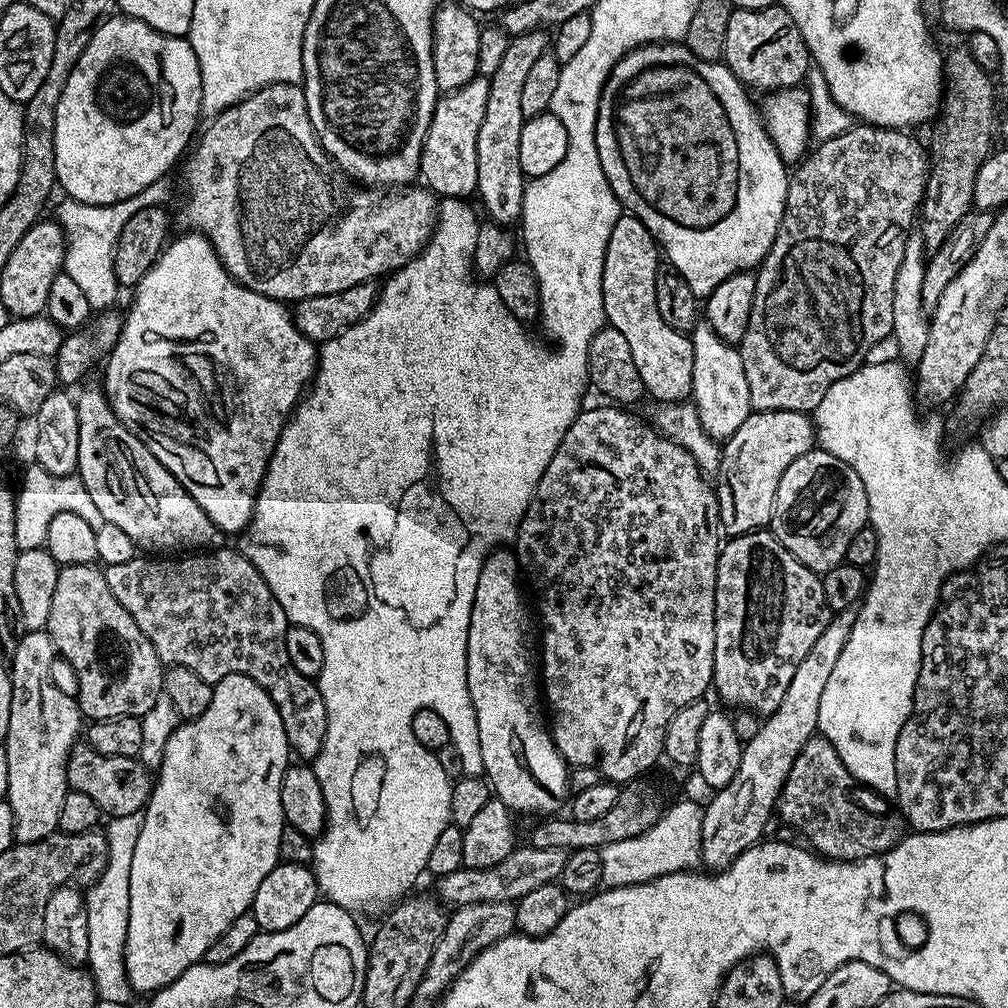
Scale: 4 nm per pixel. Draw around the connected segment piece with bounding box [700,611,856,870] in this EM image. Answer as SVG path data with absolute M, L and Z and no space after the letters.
M855 611L838 612L829 619L818 642L810 646L810 654L806 654L806 658L802 658L802 663L798 665L798 671L790 681L790 687L786 689L778 710L763 717L756 733L744 744L742 758L738 762L738 774L734 774L727 786L719 789L713 795L716 797L706 804L700 843L700 858L705 869L729 868L738 854L761 843L765 835L764 827L768 819L773 819L776 800L780 796L784 779L790 774L790 766L794 766L794 758L798 758L809 738L817 735L818 705L822 703L822 690L826 690L826 682L842 654L842 646L846 646L846 638L850 638L855 621Z

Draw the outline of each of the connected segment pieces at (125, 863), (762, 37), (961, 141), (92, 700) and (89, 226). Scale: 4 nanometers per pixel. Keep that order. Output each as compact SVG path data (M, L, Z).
M143 815L113 816L107 822L108 828L103 829L108 847L108 861L106 870L99 880L87 889L86 926L90 934L88 947L87 971L92 974L92 981L96 987L97 1001L120 1002L131 1005L134 990L126 974L124 961L124 947L126 946L126 930L130 922L130 866L134 859L134 845L138 843L138 834L142 834Z
M773 6L766 10L735 9L726 25L726 46L723 63L749 89L761 88L761 93L780 92L805 83L810 71L808 47L794 26L794 18L786 10Z
M960 46L944 56L944 99L932 148L930 144L928 184L924 188L922 217L918 222L918 235L924 239L925 253L938 251L960 219L973 211L974 178L994 148L994 119L998 108L995 108L996 92L992 89L992 79L985 68L974 62L974 54L970 54L967 47Z
M66 564L58 574L54 599L50 605L47 634L54 642L57 653L72 667L76 675L74 695L80 711L89 721L109 720L119 716L144 716L164 690L165 665L161 664L150 638L138 630L138 622L126 614L122 602L114 598L103 571L96 564Z
M143 195L131 196L113 204L83 204L64 198L56 208L54 219L64 232L63 275L74 278L93 310L111 309L108 307L116 300L118 285L114 274L114 250L118 234L122 234L122 226L126 226L126 222L130 222L130 218L134 218L134 214L138 214L145 203Z

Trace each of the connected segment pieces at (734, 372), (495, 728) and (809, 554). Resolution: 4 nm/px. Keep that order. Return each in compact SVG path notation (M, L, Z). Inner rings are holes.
M707 322L697 323L696 329L690 334L692 349L694 350L694 378L692 379L691 403L696 405L698 418L702 422L702 430L711 440L723 442L730 439L734 430L746 422L746 418L754 411L750 402L750 386L746 386L746 370L742 370L742 358L739 347L728 344Z
M493 550L489 552L482 570L478 574L478 586L474 590L474 606L470 614L470 630L468 631L468 689L470 698L474 702L474 710L478 714L478 738L482 742L482 762L484 763L484 776L486 777L491 791L495 793L499 800L513 813L520 812L544 812L540 814L556 814L560 807L565 807L570 796L570 768L565 764L564 759L558 754L558 750L552 741L552 733L549 725L540 717L542 712L542 692L538 687L538 672L534 667L534 656L528 653L528 640L524 637L524 600L520 597L520 588L516 585L518 580L518 565L516 554L512 550Z
M816 446L811 452L802 454L802 458L794 458L794 462L786 466L786 474L782 474L782 482L778 482L778 494L774 494L770 531L810 571L823 574L834 566L845 563L846 546L850 546L854 534L858 534L858 530L868 524L868 506L862 478L858 478L858 474L854 474L854 470L846 466L846 462Z

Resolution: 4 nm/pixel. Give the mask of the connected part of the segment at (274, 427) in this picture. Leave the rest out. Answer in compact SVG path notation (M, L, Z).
M188 230L185 233L185 236L180 236L177 240L175 237L165 247L156 259L154 267L146 274L146 278L142 278L136 285L134 289L136 301L133 302L128 317L123 317L120 341L107 353L108 369L104 372L102 387L104 395L108 397L108 405L124 423L126 430L137 436L146 446L146 450L150 450L150 454L154 454L154 458L158 458L158 462L162 462L162 466L166 466L166 470L170 470L170 474L174 474L174 478L182 482L190 498L194 498L194 502L202 506L210 522L214 522L214 526L225 534L243 533L252 520L256 496L260 493L260 483L264 481L268 463L274 454L274 446L282 434L284 424L316 375L318 348L296 329L291 311L281 301L272 300L269 296L263 296L242 286L224 269L207 236L202 236L195 230Z

